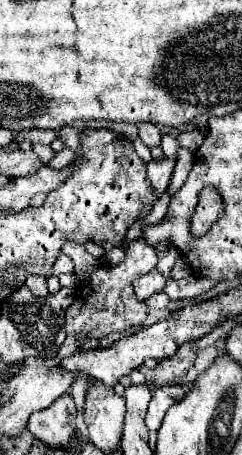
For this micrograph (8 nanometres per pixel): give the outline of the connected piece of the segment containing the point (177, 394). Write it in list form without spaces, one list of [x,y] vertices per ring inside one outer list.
[[[166,384],[166,386],[160,386],[154,394],[152,394],[152,400],[150,400],[150,406],[148,406],[148,414],[146,414],[146,426],[148,430],[158,430],[160,424],[162,424],[162,418],[166,414],[166,410],[180,402],[184,398],[186,390],[182,386],[176,386],[176,384]]]

